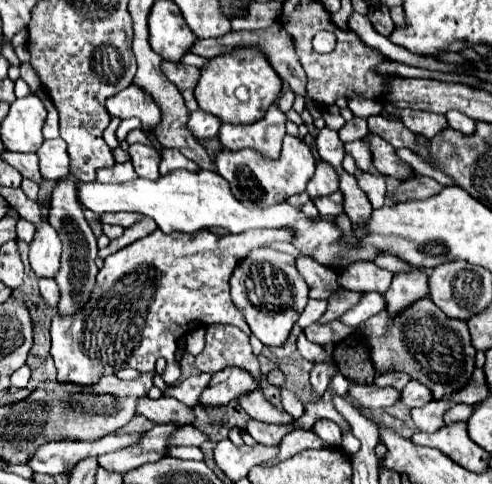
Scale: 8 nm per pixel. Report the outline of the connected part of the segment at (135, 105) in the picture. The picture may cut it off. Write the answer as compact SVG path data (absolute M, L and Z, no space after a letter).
M130 85L124 91L120 91L118 95L110 97L106 101L106 109L112 117L120 117L120 119L138 117L142 121L142 125L146 125L150 129L154 129L162 121L160 105L152 99L152 95L148 95L138 85Z

